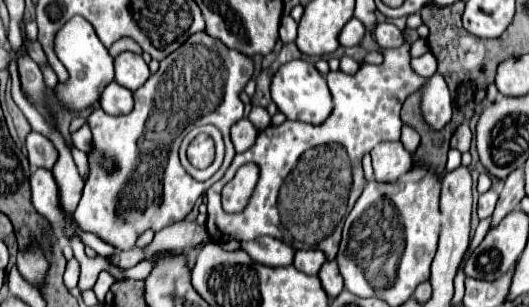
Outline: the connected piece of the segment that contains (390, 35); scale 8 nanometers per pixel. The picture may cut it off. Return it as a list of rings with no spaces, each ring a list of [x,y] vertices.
[[[379,23],[375,29],[375,39],[377,39],[379,47],[383,47],[383,49],[393,49],[393,47],[403,45],[401,29],[397,29],[393,23]]]

